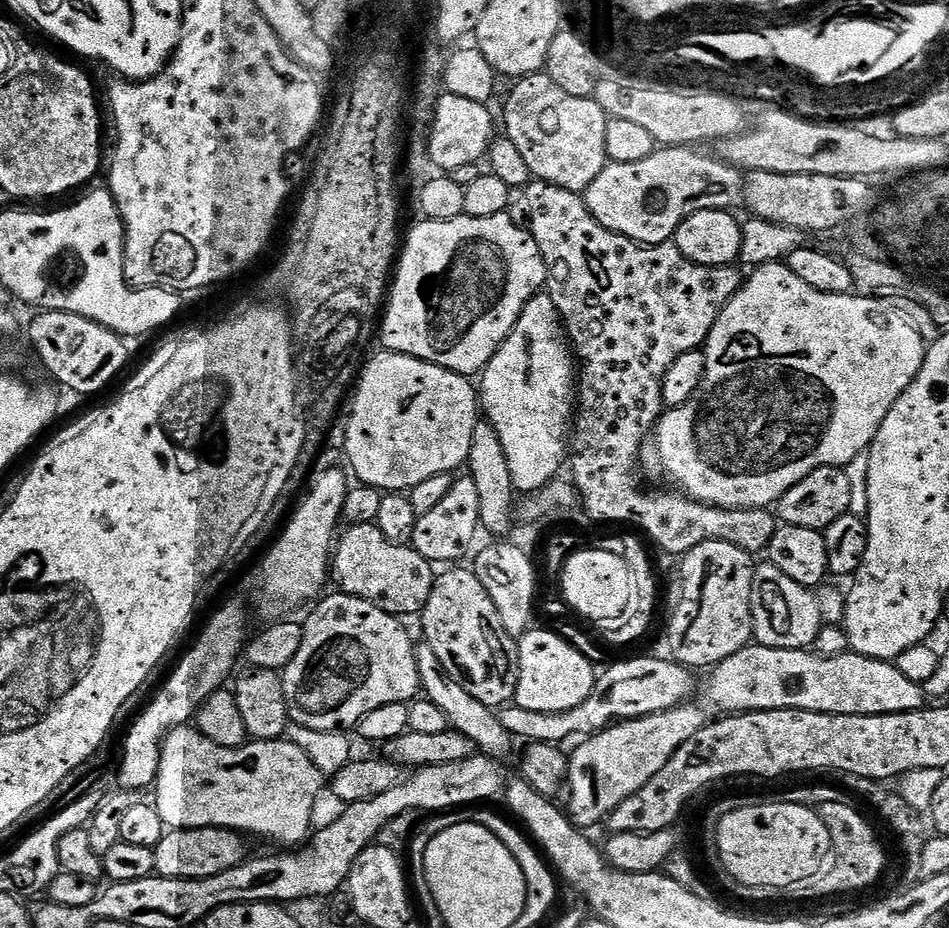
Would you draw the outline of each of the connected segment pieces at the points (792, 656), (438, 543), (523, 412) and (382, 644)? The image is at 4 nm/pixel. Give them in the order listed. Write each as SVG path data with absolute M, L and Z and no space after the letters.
M753 642L747 648L738 650L738 654L717 664L707 676L708 681L705 682L704 689L701 692L699 689L698 692L700 704L685 702L665 712L639 716L637 720L621 720L609 727L601 728L596 735L581 739L575 745L577 748L568 756L566 811L577 828L589 830L588 828L594 827L595 824L603 825L608 815L618 810L618 806L622 806L626 798L642 790L642 786L646 786L646 782L650 782L650 778L654 778L654 774L658 774L658 770L662 770L666 762L670 762L672 755L683 744L690 742L694 734L698 734L698 730L702 730L707 724L716 723L723 717L742 712L791 708L831 716L889 716L899 712L918 712L926 704L923 687L910 682L910 678L905 678L895 663L866 658L851 650L837 656L819 656L815 650L806 648L775 648Z
M464 474L462 478L453 479L450 494L442 498L441 504L434 506L430 514L422 514L416 518L411 547L422 554L422 558L432 561L436 566L452 566L468 551L473 551L472 543L476 540L476 531L481 531L480 507L478 506L478 489L475 488L472 477Z
M537 294L526 302L514 330L479 380L479 407L498 430L517 493L540 491L561 475L560 463L566 460L566 441L574 420L574 356L558 306L548 295Z
M325 595L311 609L313 612L309 614L308 621L304 620L302 624L304 637L298 652L282 672L289 721L310 730L344 732L348 728L355 729L370 710L378 710L378 706L408 704L422 692L416 644L411 634L400 625L403 623L362 598L335 595Z

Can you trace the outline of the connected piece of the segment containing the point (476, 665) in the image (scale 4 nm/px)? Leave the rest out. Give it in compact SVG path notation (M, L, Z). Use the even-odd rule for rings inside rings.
M452 566L437 575L422 613L423 639L438 654L446 674L466 694L474 694L478 702L496 710L515 697L520 673L518 644L506 634L506 626L502 626L502 618L498 618L498 610L494 610L494 602L490 602L490 594L478 582L475 571L460 567L464 566Z

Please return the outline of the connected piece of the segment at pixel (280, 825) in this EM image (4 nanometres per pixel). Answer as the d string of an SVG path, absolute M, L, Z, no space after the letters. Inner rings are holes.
M185 726L173 730L160 748L154 803L162 822L172 830L228 828L249 837L261 836L276 844L300 846L309 839L308 827L312 824L312 811L316 808L316 799L320 796L323 784L325 787L326 780L318 766L314 766L310 758L306 758L306 754L302 754L302 750L298 750L298 746L294 746L287 738L252 740L241 748L227 748L218 746L218 742L210 742L210 738L203 736L199 728Z

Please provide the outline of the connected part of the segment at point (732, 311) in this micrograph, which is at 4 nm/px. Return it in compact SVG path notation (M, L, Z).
M787 263L778 264L762 264L755 269L756 272L752 277L745 279L740 285L740 289L734 294L732 301L724 307L722 314L718 318L718 322L714 322L714 330L710 330L708 335L708 343L702 349L704 355L704 377L699 377L696 385L696 391L689 396L685 404L679 404L676 408L668 408L661 415L655 429L654 441L656 440L656 456L660 459L660 468L677 484L675 487L679 489L683 495L691 496L693 500L701 504L712 504L716 508L731 508L739 510L742 508L763 508L775 505L781 498L782 494L786 494L786 490L790 490L790 486L798 486L798 482L802 482L802 478L806 478L806 474L810 474L819 468L844 468L854 458L865 455L868 449L872 447L872 440L878 434L878 430L882 426L882 422L886 418L886 414L890 414L890 410L894 406L894 402L898 402L898 398L906 390L906 386L910 386L910 382L914 382L914 378L922 370L922 362L924 361L924 353L926 351L926 340L920 337L920 332L899 312L897 305L890 300L875 300L874 298L866 298L849 294L839 296L838 294L822 294L818 290L814 290L814 286L806 286L806 282L802 282L802 278L798 278L798 274L794 274L794 270L790 270Z

